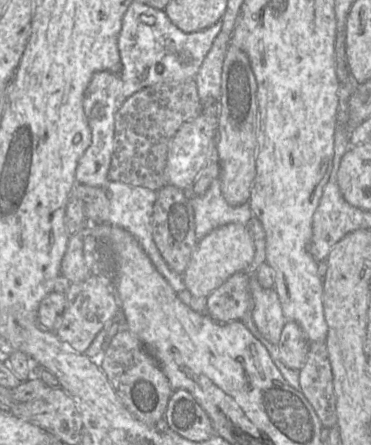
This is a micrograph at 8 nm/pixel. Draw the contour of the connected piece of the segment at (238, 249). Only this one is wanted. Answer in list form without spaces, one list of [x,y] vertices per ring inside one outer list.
[[[230,223],[220,226],[197,242],[183,273],[186,289],[195,297],[207,298],[237,272],[247,271],[253,262],[255,246],[248,225]]]

